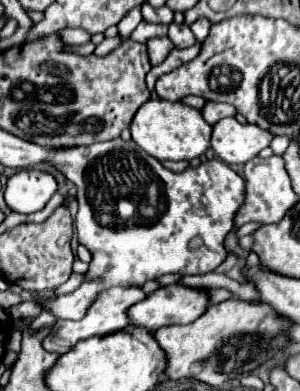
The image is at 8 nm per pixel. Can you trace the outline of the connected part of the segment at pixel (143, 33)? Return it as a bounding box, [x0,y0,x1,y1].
[132,21,168,43]

